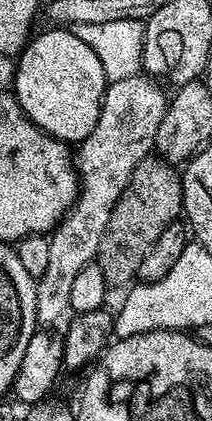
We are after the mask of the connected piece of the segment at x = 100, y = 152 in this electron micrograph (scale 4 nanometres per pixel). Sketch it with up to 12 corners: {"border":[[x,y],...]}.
{"border":[[111,82],[75,150],[80,194],[48,237],[41,326],[69,312],[114,205],[155,150],[170,100]]}

